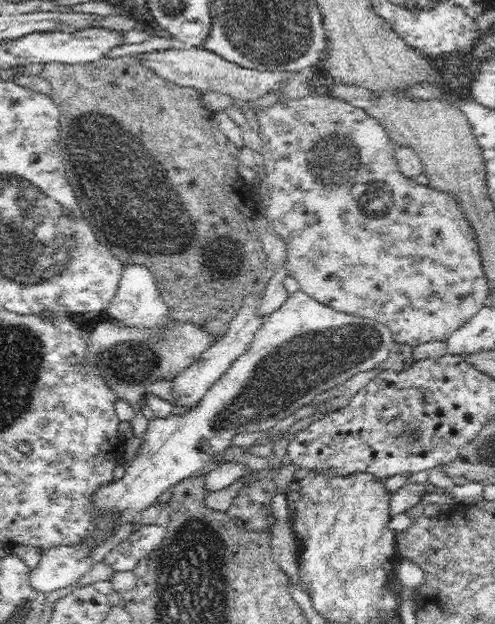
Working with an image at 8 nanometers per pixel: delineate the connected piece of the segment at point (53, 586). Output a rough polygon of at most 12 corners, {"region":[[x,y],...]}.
{"region":[[299,290],[183,415],[150,418],[92,498],[90,544],[43,551],[48,595],[236,434],[272,429],[394,342]]}

